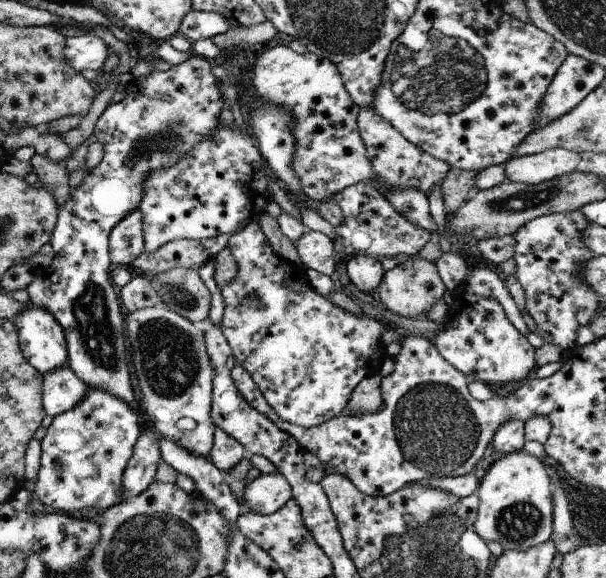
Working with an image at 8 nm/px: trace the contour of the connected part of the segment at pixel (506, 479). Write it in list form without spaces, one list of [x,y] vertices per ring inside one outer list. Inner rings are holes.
[[[525,450],[513,451],[501,458],[489,468],[479,483],[476,491],[479,496],[479,508],[474,522],[476,535],[485,542],[498,542],[503,550],[529,550],[547,542],[552,538],[554,521],[554,500],[551,494],[551,479],[549,469],[542,458],[537,458]]]

